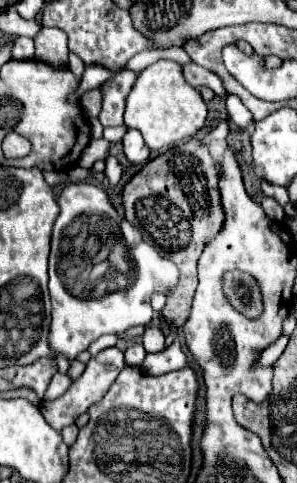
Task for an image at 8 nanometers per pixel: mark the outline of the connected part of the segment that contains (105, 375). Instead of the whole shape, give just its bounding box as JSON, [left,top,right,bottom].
[42,346,124,430]

